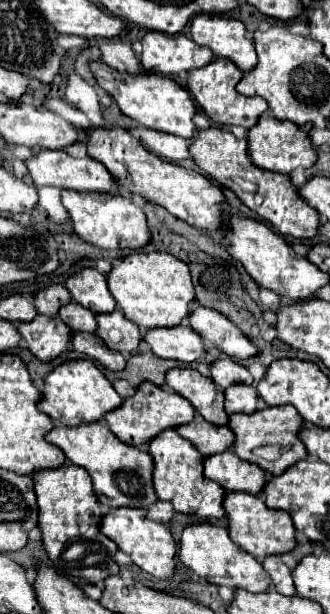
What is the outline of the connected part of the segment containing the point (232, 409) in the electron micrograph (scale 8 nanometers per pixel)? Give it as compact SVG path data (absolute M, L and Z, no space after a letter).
M234 385L234 387L228 387L224 391L226 395L226 413L232 415L232 413L254 413L260 409L260 395L256 391L254 385L246 387L246 385Z

